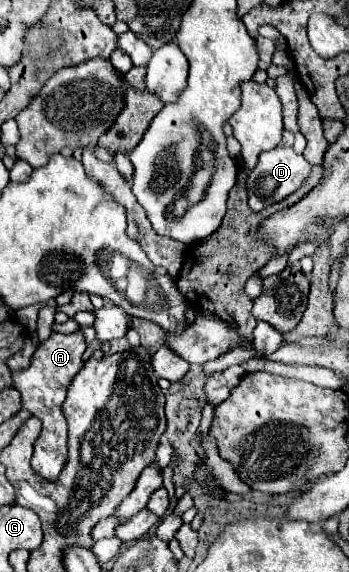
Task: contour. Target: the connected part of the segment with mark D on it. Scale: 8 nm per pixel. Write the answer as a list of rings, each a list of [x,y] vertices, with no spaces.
[[[275,147],[271,151],[265,151],[259,155],[257,167],[251,171],[247,179],[247,193],[249,193],[249,207],[253,211],[263,211],[265,207],[285,199],[293,191],[297,191],[303,181],[307,179],[311,171],[311,165],[305,161],[303,155],[295,153],[291,147]]]

